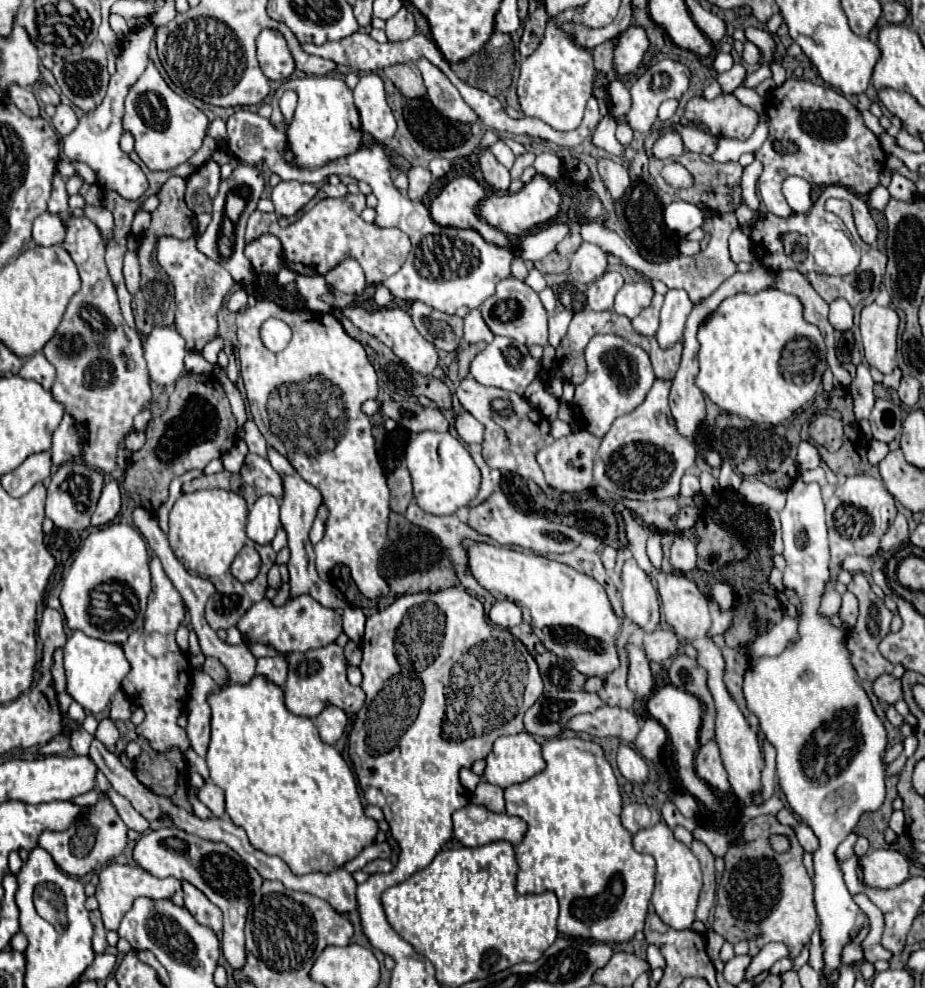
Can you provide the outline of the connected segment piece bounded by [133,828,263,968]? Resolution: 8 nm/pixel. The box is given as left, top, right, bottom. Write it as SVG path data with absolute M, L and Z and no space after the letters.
M159 828L149 834L143 834L133 850L133 858L137 864L151 872L157 878L177 878L189 880L195 888L199 888L215 906L223 912L223 940L221 948L227 962L233 968L241 968L245 962L245 916L251 904L255 890L261 888L263 878L255 868L243 864L243 860L227 846L227 844L213 844L211 840L201 840L199 836L187 834L179 828Z

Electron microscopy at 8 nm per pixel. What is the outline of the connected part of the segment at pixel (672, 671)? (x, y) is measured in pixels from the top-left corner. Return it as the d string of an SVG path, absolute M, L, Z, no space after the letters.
M681 654L677 658L673 658L671 666L669 666L669 678L671 684L697 696L703 704L703 732L699 732L699 742L705 744L713 738L715 732L715 704L713 704L713 696L707 688L707 676L705 676L705 668L701 668L697 664L697 660Z

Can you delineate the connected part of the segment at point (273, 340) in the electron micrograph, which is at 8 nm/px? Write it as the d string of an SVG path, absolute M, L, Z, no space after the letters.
M271 318L261 326L261 340L271 352L281 352L291 340L291 330L287 328L285 322Z

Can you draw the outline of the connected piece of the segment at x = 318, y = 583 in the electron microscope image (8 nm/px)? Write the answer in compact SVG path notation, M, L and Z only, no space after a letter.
M269 448L269 454L267 454L269 462L273 464L275 472L281 476L283 480L283 488L285 488L285 496L281 498L281 524L287 532L287 538L289 538L289 550L291 550L291 560L287 564L289 568L289 574L291 574L291 580L289 580L289 600L293 600L293 596L303 596L303 594L309 594L313 596L321 606L325 608L343 608L347 606L345 602L345 596L329 582L323 582L317 572L315 572L315 554L313 554L313 546L309 542L309 530L311 530L311 524L317 516L317 508L321 506L321 494L317 488L313 488L311 484L307 484L297 472L295 468L287 462L287 458L283 458L277 450Z

